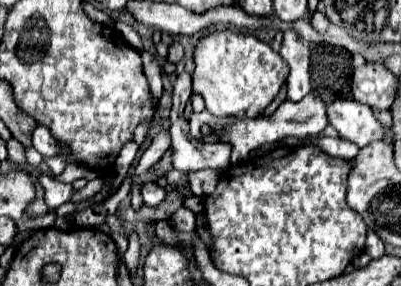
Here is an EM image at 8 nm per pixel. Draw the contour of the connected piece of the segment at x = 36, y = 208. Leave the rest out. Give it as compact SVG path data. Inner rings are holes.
M34 199L34 201L28 205L28 209L26 209L26 213L28 213L30 217L44 217L48 211L50 211L50 209L48 209L48 205L44 203L44 199Z

